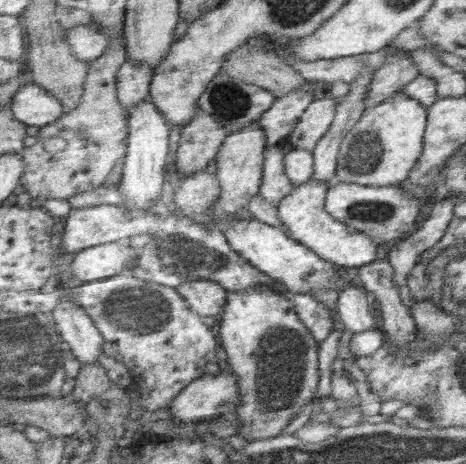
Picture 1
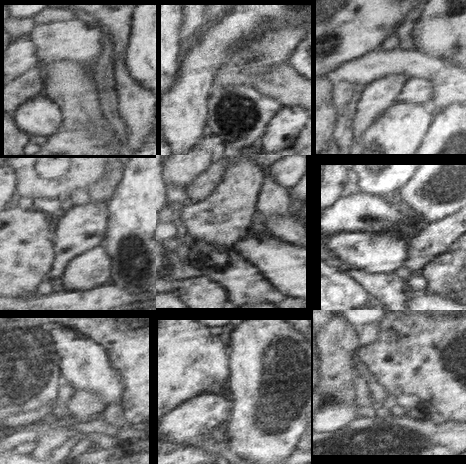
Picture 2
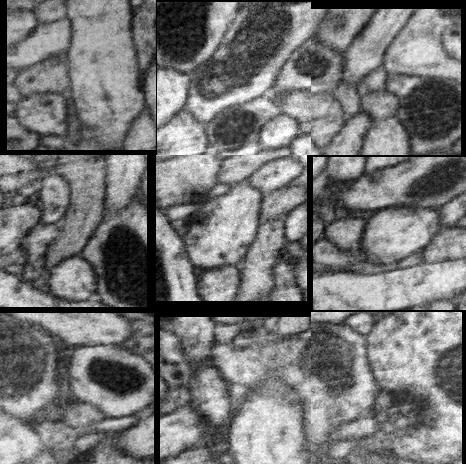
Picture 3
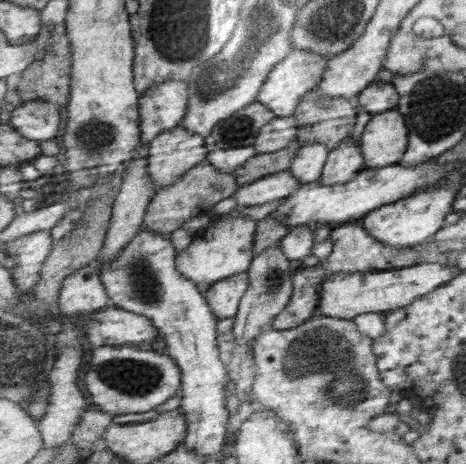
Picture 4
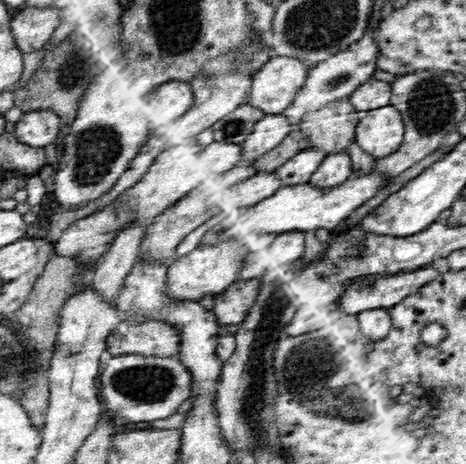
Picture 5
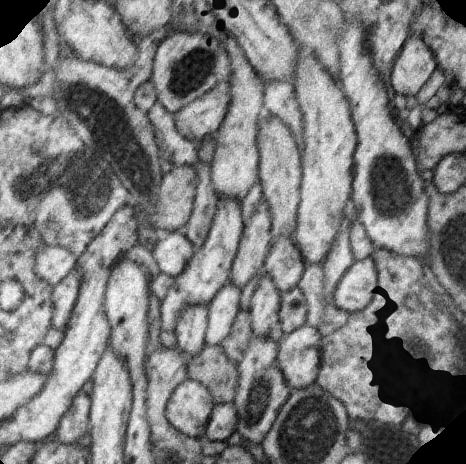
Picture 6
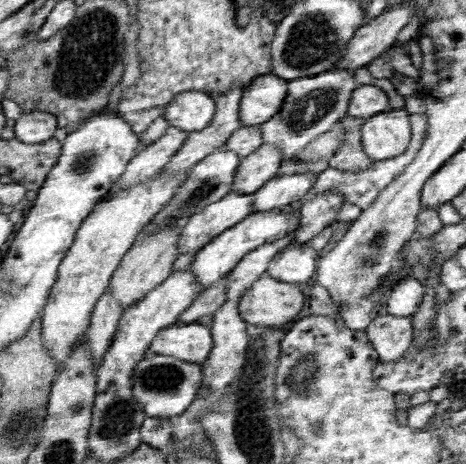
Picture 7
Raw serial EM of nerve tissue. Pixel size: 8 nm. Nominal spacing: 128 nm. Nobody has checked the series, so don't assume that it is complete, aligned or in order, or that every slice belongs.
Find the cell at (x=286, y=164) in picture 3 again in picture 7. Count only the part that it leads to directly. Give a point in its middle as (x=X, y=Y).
(x=214, y=220)

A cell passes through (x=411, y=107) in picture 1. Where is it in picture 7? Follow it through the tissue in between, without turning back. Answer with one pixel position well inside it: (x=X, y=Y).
(x=387, y=136)

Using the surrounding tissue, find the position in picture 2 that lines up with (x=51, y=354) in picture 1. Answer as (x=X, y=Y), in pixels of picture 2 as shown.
(x=45, y=363)

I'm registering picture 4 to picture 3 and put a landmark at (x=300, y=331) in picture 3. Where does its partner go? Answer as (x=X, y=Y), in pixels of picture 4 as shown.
(x=295, y=324)

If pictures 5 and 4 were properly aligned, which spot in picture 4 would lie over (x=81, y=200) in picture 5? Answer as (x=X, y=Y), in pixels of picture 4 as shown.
(x=77, y=195)

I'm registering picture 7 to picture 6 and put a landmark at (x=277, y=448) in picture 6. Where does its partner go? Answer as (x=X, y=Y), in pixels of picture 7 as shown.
(x=349, y=45)

